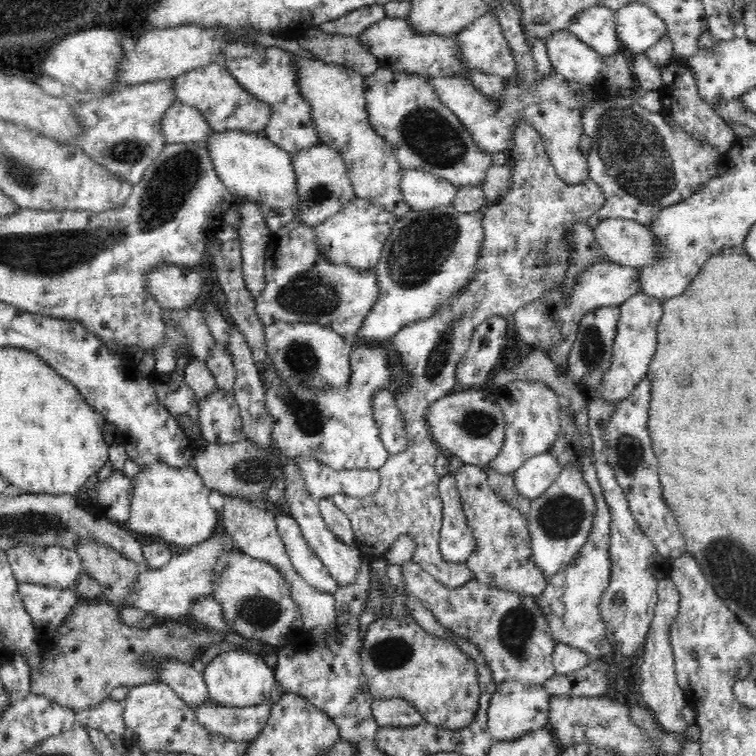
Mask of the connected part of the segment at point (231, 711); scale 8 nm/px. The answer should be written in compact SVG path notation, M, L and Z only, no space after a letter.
M270 697L246 708L204 706L196 710L196 715L210 731L230 736L236 741L251 743L270 721L274 704L274 700Z

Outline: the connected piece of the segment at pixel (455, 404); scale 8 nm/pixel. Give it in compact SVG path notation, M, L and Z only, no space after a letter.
M467 388L430 402L425 423L435 445L450 456L457 456L464 465L485 467L498 454L504 438L504 415L493 393Z

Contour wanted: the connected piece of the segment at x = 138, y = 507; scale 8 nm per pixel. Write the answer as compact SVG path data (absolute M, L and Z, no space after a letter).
M164 461L142 463L140 470L131 479L131 499L129 518L123 525L135 535L152 534L159 536L169 543L183 547L185 550L204 542L212 536L220 518L208 504L210 490L204 486L204 481L196 474L193 465L172 466Z

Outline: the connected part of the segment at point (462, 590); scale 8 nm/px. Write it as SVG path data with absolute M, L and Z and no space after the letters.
M414 559L405 560L404 562L394 565L393 567L398 569L400 582L405 586L405 591L410 596L420 601L423 608L429 610L430 614L433 614L435 621L447 632L447 634L452 634L453 636L461 638L463 641L469 642L472 646L474 646L479 654L479 662L481 665L486 666L487 669L491 671L491 675L493 676L494 682L497 685L504 684L504 682L508 681L516 681L527 683L528 685L544 686L546 682L550 682L554 674L557 673L553 663L553 654L557 644L556 641L551 637L550 627L546 617L544 616L543 610L538 606L538 603L534 598L520 597L519 594L508 593L507 591L492 588L491 586L481 585L479 582L476 582L472 579L462 584L462 586L451 589L449 586L446 586L444 583L440 582L440 580L434 577L434 575L422 569L422 566L420 566L418 562L414 561Z

